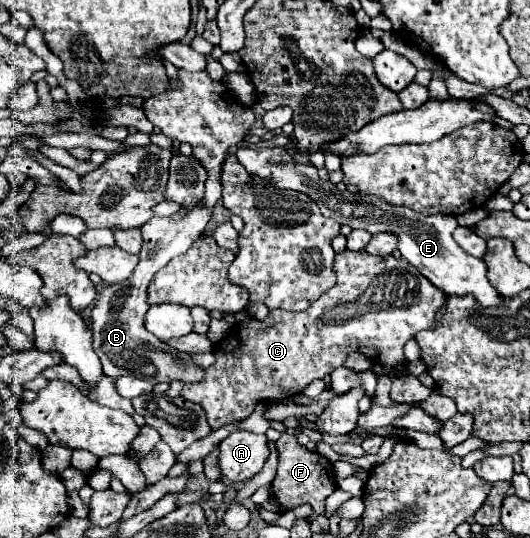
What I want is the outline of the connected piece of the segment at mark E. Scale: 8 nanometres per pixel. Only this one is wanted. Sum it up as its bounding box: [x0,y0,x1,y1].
[340,191,502,307]

